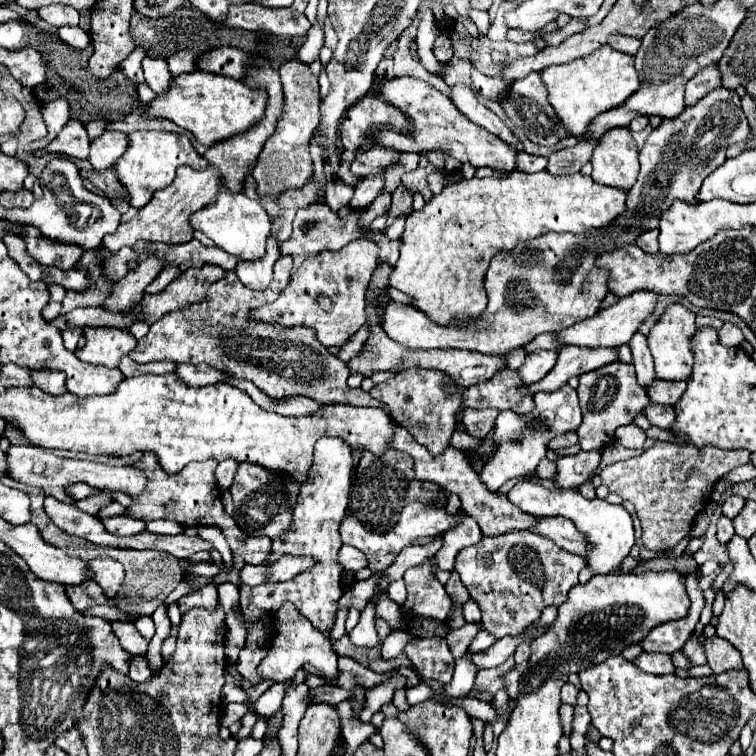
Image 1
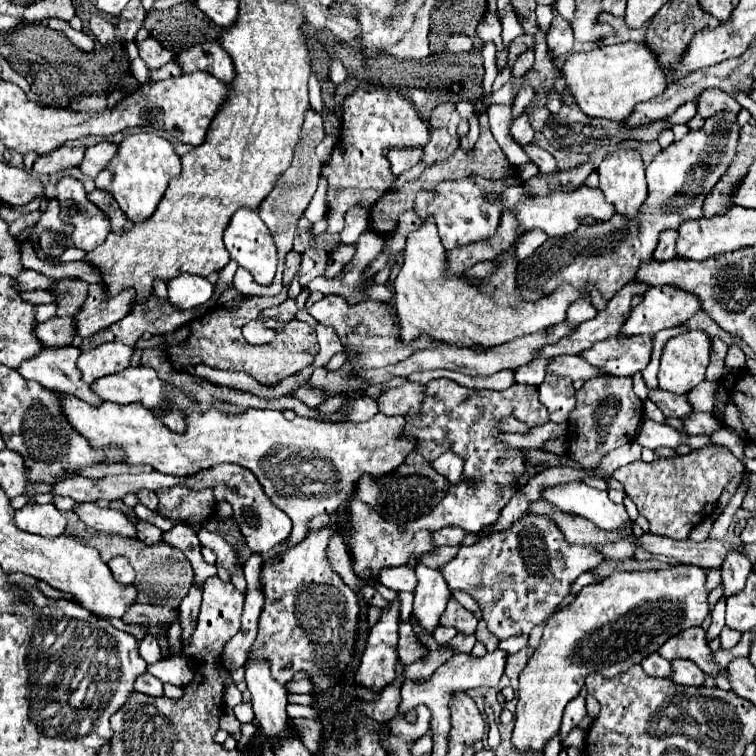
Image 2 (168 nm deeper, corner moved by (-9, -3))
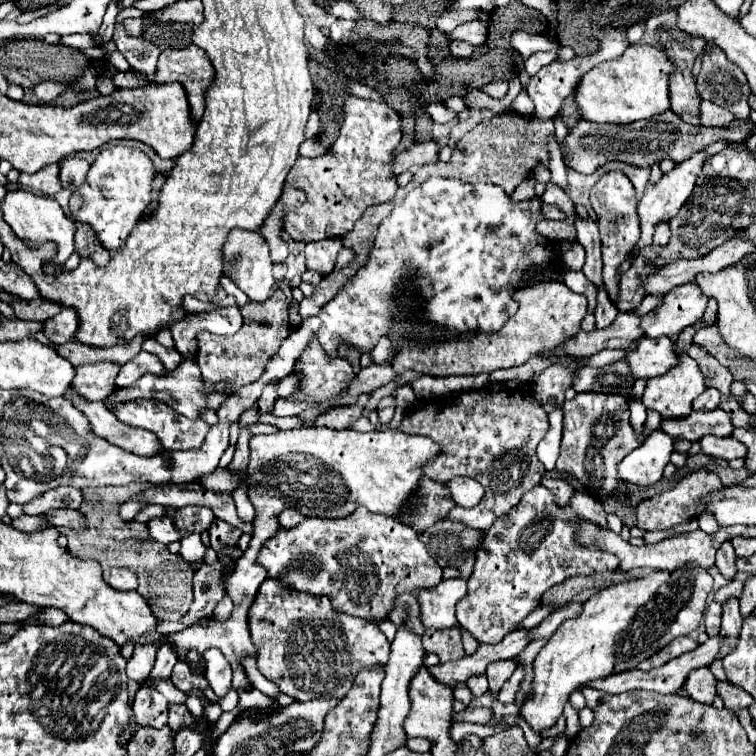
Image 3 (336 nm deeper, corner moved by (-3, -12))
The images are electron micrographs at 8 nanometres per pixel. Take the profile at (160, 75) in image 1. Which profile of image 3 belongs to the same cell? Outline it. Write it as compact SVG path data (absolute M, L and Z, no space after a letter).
M118 20L114 24L112 40L116 42L118 52L122 52L122 56L128 60L132 70L142 72L142 74L154 74L156 62L158 62L158 56L160 56L160 50L154 44L150 44L142 36L140 38L128 36L126 30L124 30L124 24L118 22Z

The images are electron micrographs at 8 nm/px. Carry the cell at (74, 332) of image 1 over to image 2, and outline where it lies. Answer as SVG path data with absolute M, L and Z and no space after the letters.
M74 345L60 347L60 349L44 349L40 355L20 363L18 373L24 379L38 381L44 389L58 391L58 393L70 393L86 403L100 405L100 397L96 397L88 383L84 383L76 359L80 355L80 349Z

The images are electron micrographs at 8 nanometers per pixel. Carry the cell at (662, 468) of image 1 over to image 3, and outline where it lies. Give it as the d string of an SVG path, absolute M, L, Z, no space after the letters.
M700 470L700 472L692 472L688 474L686 478L682 478L670 492L662 492L650 500L644 500L636 506L636 518L638 518L638 528L642 530L668 530L676 524L682 524L682 522L688 522L690 518L698 516L702 512L702 498L712 492L712 490L718 490L722 486L720 478L716 474L710 474L706 470Z

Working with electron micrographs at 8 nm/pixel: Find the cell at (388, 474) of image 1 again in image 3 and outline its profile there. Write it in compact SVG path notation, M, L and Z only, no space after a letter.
M424 478L420 486L422 488L410 498L408 508L398 518L400 522L412 526L416 532L422 532L434 522L444 520L448 512L456 506L450 496L450 490L446 490L444 484Z

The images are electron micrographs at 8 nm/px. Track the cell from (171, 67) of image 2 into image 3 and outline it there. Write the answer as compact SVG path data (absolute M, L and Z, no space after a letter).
M118 72L118 74L114 76L114 84L116 84L118 88L138 88L138 86L148 84L148 82L142 80L142 78L138 78L134 72Z

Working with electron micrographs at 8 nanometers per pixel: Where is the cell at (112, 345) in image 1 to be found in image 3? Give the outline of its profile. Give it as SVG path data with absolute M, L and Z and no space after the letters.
M116 362L78 366L76 376L72 380L72 390L90 402L104 400L114 390L114 378L118 370L120 370L120 364Z

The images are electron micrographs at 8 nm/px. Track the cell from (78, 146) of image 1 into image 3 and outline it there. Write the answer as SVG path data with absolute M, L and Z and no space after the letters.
M50 164L34 174L20 174L18 178L18 184L20 188L28 188L28 190L34 190L42 196L52 196L56 194L62 186L60 186L60 180L58 180L58 164Z

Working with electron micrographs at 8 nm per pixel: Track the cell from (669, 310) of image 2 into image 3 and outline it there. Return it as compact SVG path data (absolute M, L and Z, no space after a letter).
M696 282L676 286L664 296L664 302L656 308L656 312L642 316L642 330L650 338L676 338L686 326L692 326L702 318L706 306L708 298Z

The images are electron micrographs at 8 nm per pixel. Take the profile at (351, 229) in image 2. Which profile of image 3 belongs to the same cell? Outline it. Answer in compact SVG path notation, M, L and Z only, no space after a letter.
M332 238L332 240L322 240L322 242L310 242L304 248L304 256L306 256L306 268L314 270L322 276L330 274L334 270L336 264L336 254L342 250L342 242L340 238Z

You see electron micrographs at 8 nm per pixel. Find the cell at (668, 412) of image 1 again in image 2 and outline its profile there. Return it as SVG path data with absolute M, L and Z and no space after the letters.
M696 413L688 415L688 419L680 419L684 425L684 431L690 435L710 435L720 427L720 421L712 413Z

